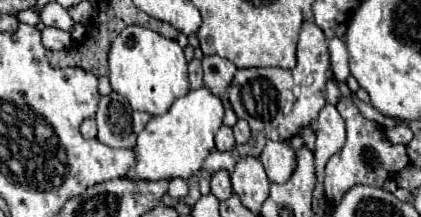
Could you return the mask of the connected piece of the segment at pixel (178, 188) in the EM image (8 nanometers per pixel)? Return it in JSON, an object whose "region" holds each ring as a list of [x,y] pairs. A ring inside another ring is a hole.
{"region":[[[171,179],[169,195],[175,199],[183,199],[187,195],[187,181],[185,179]]]}

